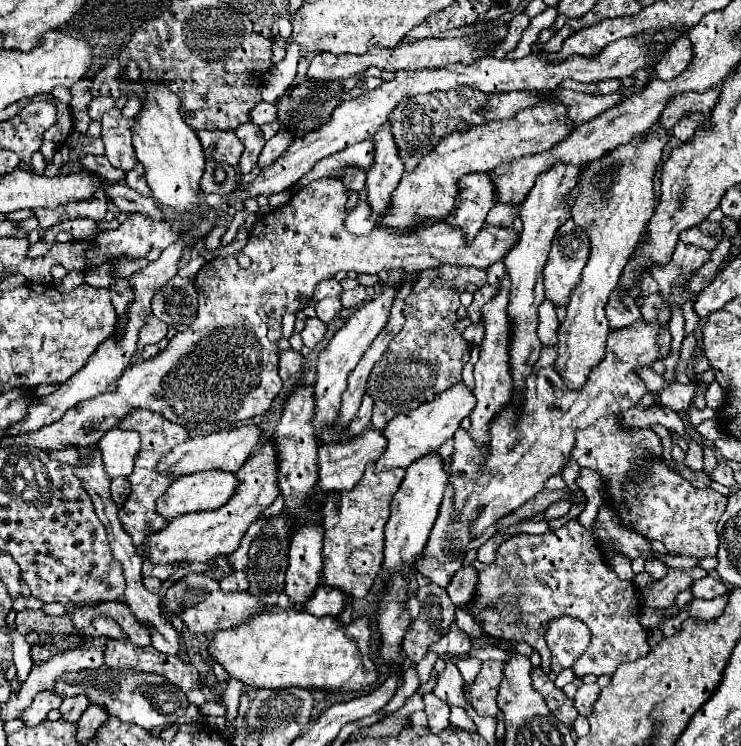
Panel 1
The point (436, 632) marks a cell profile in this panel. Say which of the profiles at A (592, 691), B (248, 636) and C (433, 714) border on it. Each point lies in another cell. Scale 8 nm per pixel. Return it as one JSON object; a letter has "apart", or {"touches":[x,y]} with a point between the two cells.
{"A":"apart","B":"apart","C":"apart"}

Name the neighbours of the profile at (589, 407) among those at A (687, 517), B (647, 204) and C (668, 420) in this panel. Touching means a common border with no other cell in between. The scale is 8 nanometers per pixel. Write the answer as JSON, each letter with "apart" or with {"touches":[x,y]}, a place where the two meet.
{"A":{"touches":[586,427]},"B":{"touches":[590,371]},"C":{"touches":[627,408]}}

